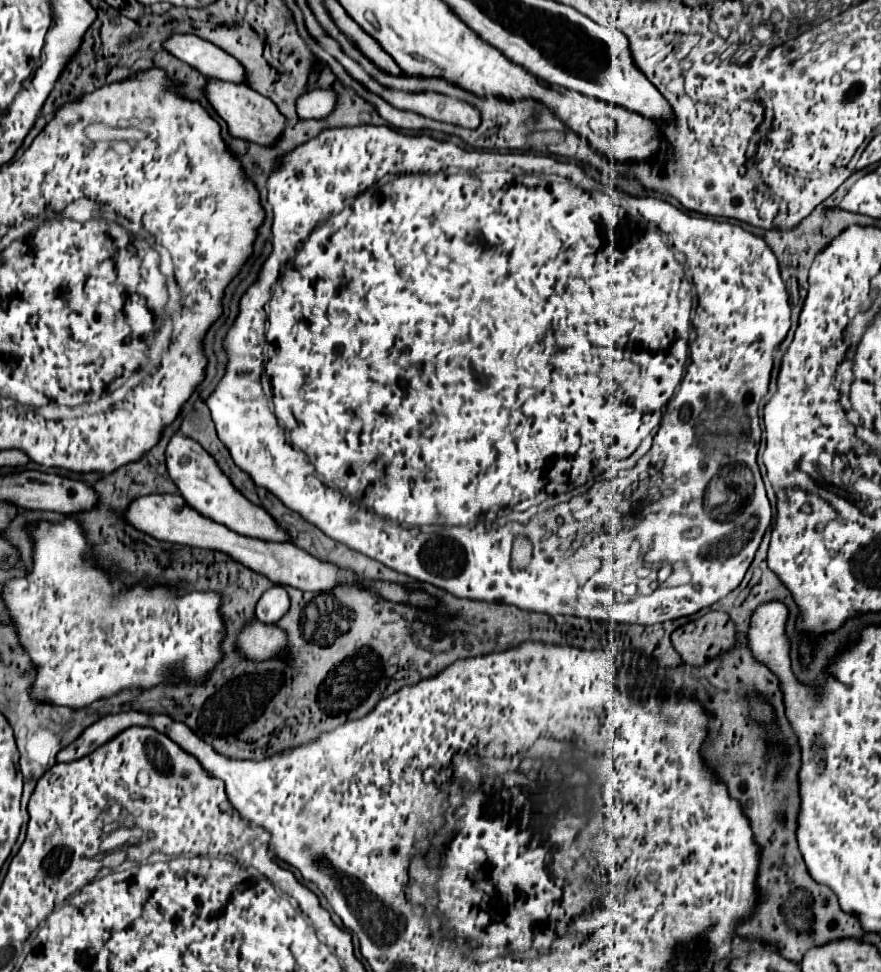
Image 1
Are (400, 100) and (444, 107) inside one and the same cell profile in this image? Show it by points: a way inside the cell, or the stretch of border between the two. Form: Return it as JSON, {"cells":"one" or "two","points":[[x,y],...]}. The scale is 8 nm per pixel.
{"cells":"one","points":[[442,102]]}

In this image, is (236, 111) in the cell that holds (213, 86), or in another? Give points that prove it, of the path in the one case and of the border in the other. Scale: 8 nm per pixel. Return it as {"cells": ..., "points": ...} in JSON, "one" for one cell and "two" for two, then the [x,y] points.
{"cells":"one","points":[[221,102]]}

